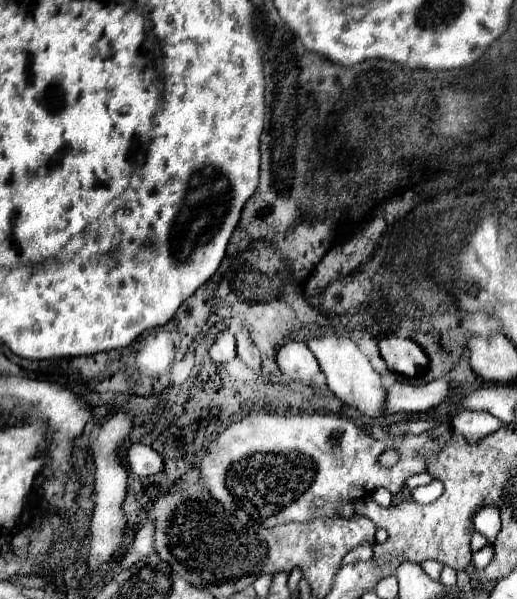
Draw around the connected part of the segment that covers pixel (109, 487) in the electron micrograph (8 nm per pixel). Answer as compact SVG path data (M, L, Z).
M119 411L111 419L107 419L99 431L99 437L95 439L93 445L93 455L95 455L95 465L97 465L97 475L95 475L95 513L91 521L91 551L87 557L89 573L97 573L103 563L107 563L123 545L125 529L127 529L127 519L123 513L123 501L127 497L127 469L121 463L119 449L123 441L131 433L131 419L127 413Z

